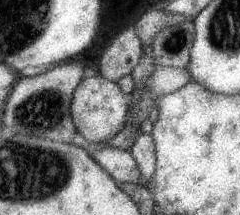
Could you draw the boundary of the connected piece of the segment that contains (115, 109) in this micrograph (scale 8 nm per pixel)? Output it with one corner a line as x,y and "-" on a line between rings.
100,74
82,78
70,100
71,119
75,129
88,142
102,142
110,140
127,120
129,109
128,97
120,90
117,83
104,80

